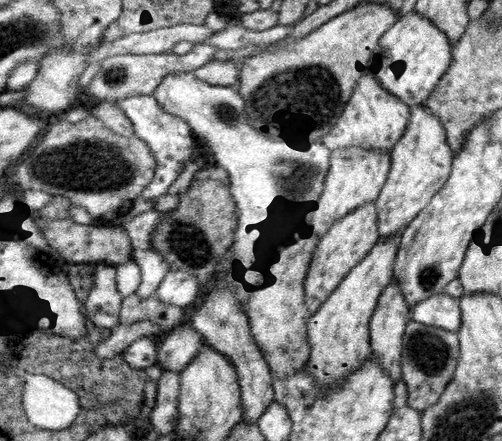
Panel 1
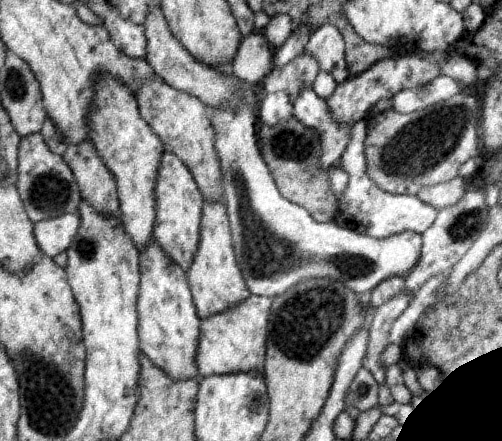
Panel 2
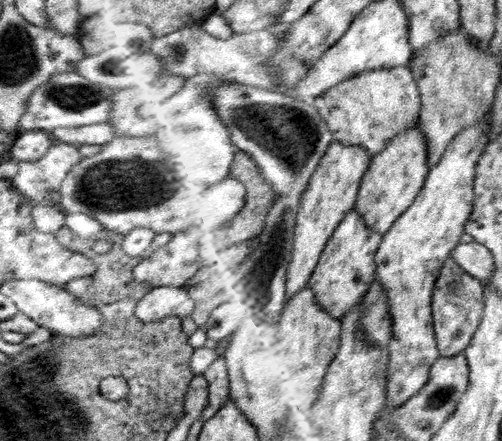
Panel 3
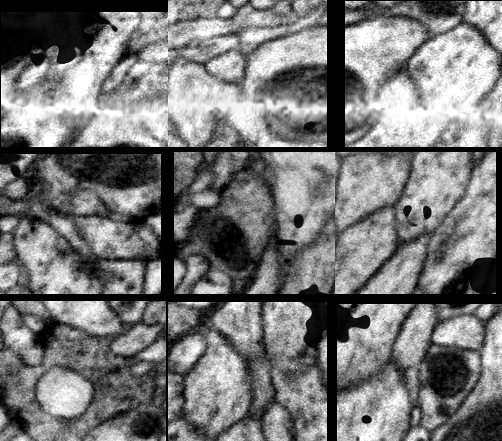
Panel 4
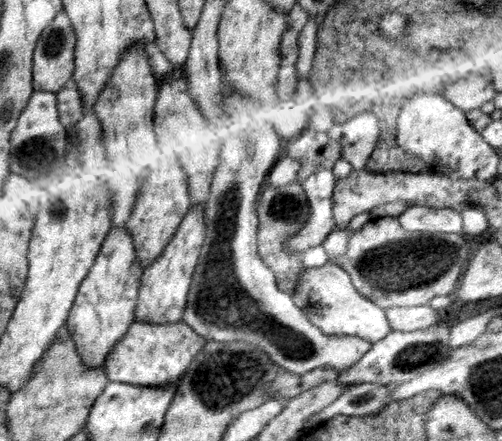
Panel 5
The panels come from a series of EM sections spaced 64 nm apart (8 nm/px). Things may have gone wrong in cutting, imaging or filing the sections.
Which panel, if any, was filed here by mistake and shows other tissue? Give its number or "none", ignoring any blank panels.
none

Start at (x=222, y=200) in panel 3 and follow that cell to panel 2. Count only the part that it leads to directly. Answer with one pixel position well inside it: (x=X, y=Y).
(x=309, y=111)

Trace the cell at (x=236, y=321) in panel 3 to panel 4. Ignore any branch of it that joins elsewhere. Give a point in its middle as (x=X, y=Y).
(x=183, y=356)

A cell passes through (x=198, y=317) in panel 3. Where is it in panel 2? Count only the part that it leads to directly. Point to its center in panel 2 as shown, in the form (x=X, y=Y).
(x=301, y=70)

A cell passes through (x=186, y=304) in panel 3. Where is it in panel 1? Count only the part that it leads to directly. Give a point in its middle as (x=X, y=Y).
(x=105, y=304)

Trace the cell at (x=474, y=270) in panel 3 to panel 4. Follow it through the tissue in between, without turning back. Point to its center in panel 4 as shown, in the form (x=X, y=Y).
(x=469, y=332)

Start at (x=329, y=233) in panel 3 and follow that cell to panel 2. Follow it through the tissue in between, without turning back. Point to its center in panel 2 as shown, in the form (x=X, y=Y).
(x=213, y=279)

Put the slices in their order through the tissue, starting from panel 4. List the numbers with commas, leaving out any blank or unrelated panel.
4, 1, 2, 5, 3

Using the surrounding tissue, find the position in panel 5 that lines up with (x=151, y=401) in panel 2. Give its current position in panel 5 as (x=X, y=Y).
(x=53, y=382)

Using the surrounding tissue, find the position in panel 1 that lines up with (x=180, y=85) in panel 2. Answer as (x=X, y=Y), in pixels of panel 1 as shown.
(x=259, y=362)

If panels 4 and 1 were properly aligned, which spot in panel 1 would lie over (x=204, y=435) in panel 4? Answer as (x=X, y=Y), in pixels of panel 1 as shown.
(x=206, y=436)

